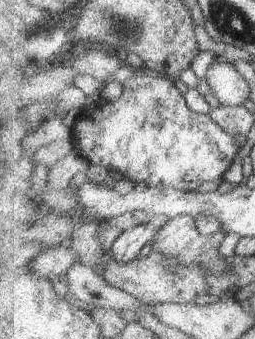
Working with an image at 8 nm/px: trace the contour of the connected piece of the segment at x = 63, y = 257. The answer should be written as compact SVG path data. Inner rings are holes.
M73 247L50 248L32 262L32 272L36 278L62 276L79 261L79 254Z

